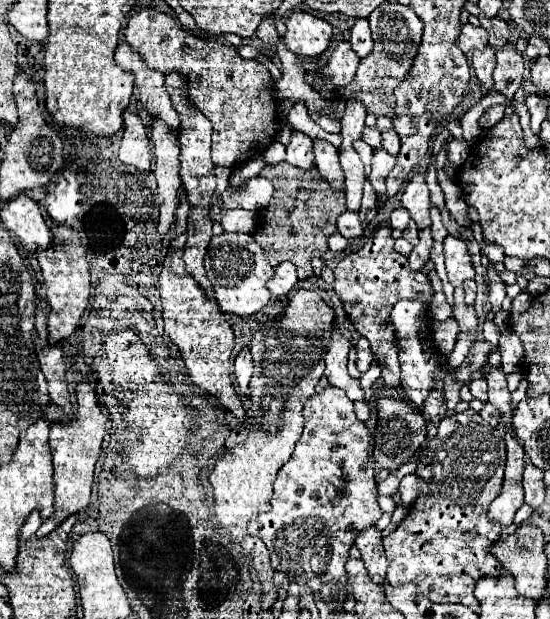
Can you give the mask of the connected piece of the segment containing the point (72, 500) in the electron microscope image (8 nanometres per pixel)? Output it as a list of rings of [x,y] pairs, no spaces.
[[[77,329],[73,331],[73,337],[63,339],[61,347],[65,345],[65,367],[69,369],[69,373],[81,373],[81,395],[79,397],[87,397],[87,401],[81,401],[79,405],[79,415],[75,421],[71,423],[63,423],[57,421],[51,425],[51,433],[49,433],[49,447],[51,447],[51,455],[53,455],[53,481],[55,481],[55,513],[43,521],[43,525],[39,527],[37,535],[47,535],[49,531],[53,531],[55,527],[59,527],[69,515],[79,513],[81,509],[86,508],[91,499],[93,487],[93,469],[95,463],[99,459],[101,453],[101,443],[105,437],[105,423],[107,417],[101,413],[99,407],[99,391],[97,391],[97,375],[89,369],[89,365],[83,361],[83,347],[81,347],[81,335],[77,333]]]

